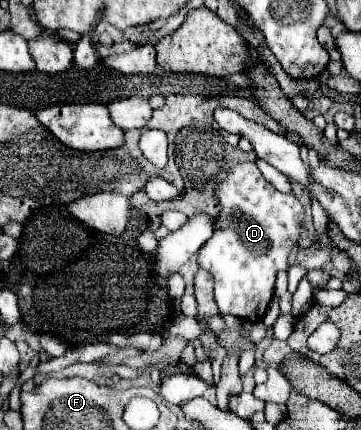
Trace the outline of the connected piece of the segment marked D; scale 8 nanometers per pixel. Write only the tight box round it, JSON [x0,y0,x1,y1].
[199,162,303,322]

